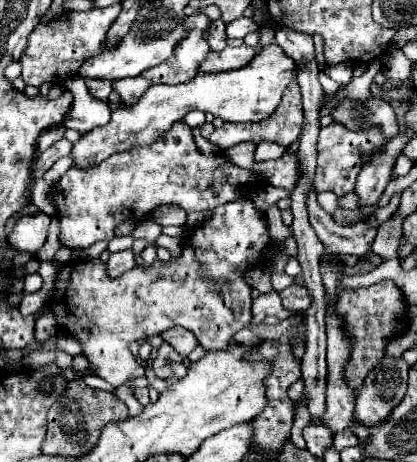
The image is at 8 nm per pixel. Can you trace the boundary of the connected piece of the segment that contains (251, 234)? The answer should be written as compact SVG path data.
M243 197L239 201L231 201L211 211L211 215L203 223L203 247L193 247L191 243L187 243L183 247L183 253L179 257L171 257L169 261L157 259L149 267L135 267L115 279L107 275L107 267L101 259L77 259L65 263L57 271L55 289L47 303L47 309L55 313L59 327L71 333L81 343L81 355L87 357L89 371L101 377L103 381L111 383L113 387L119 387L125 381L141 377L145 373L145 367L131 357L129 345L151 335L161 335L175 325L189 329L199 339L205 351L227 349L231 337L251 323L253 299L245 275L263 259L269 245L271 237L265 215L255 209L251 199Z

